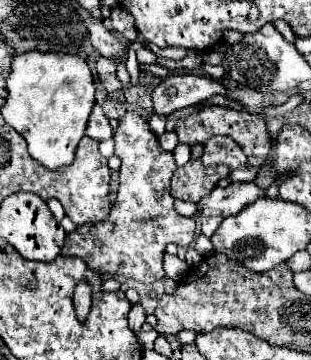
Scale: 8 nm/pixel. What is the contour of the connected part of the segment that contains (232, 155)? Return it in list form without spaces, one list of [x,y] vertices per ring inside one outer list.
[[[213,137],[205,143],[201,163],[203,167],[227,165],[229,169],[243,169],[247,167],[247,157],[231,137]]]

